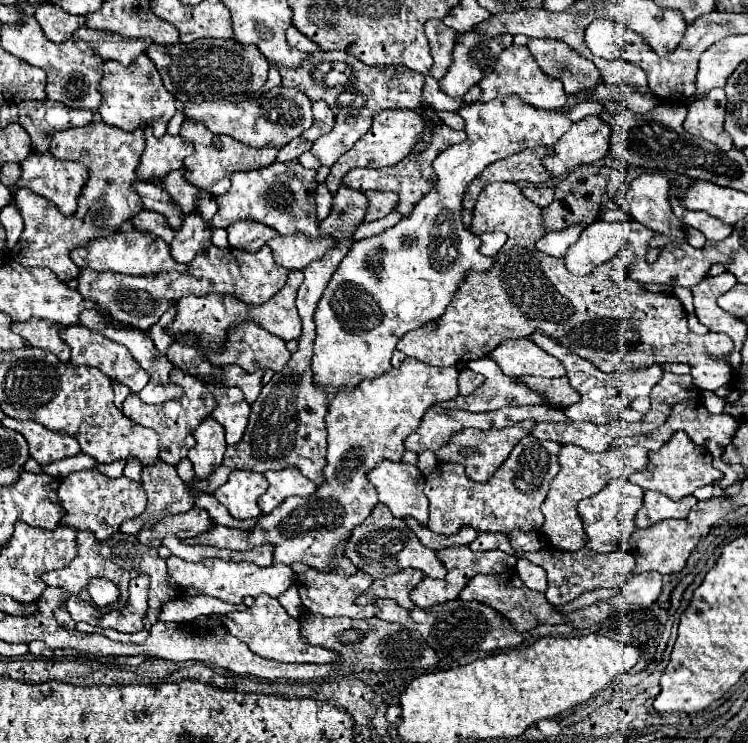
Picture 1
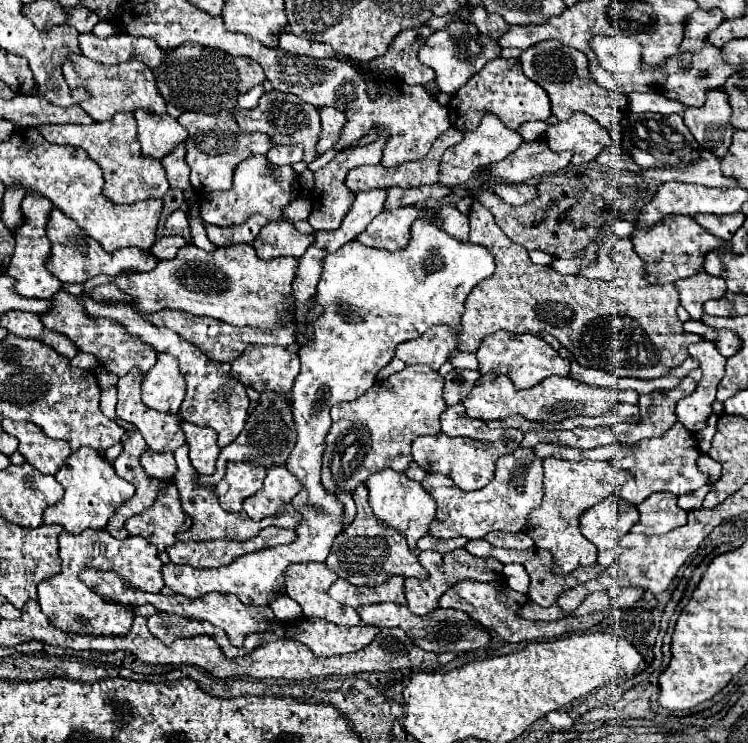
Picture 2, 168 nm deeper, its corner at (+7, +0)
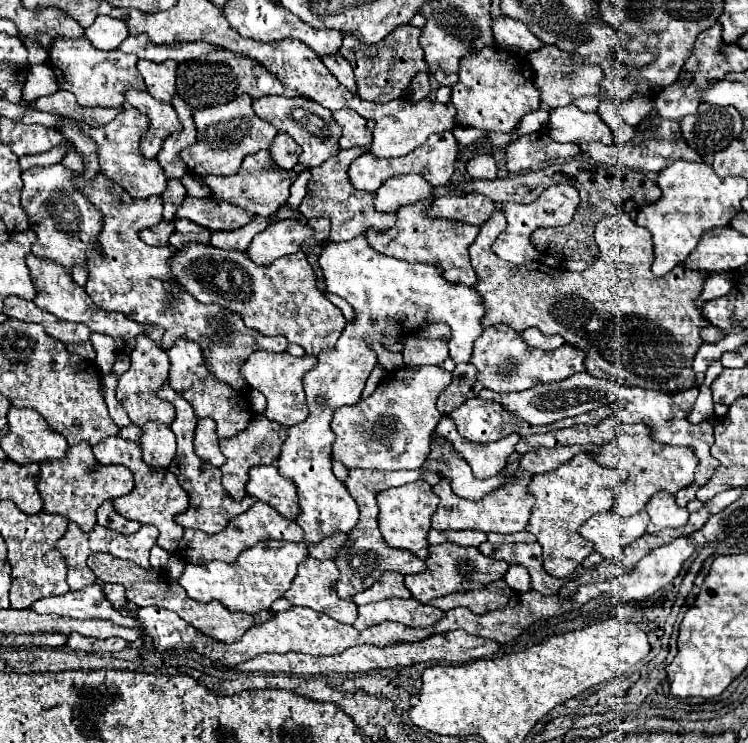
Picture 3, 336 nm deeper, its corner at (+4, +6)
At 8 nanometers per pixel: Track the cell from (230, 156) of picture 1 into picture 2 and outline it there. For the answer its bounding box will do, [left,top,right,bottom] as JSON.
[180,113,272,195]

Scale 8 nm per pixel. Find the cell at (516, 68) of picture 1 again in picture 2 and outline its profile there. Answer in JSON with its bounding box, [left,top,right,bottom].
[448,57,552,131]

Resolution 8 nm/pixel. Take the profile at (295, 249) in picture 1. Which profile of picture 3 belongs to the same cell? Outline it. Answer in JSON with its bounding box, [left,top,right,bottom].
[247,219,313,267]

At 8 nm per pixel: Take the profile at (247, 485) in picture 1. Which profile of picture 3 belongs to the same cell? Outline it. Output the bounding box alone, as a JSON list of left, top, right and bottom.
[219,413,287,501]

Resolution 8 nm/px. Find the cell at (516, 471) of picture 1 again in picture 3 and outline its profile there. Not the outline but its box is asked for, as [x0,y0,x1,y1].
[431,463,533,533]

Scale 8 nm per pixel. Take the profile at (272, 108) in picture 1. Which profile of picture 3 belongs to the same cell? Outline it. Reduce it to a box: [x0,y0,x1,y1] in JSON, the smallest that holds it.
[253,95,341,169]

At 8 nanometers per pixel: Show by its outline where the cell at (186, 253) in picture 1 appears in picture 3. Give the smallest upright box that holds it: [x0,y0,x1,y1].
[139,221,173,245]

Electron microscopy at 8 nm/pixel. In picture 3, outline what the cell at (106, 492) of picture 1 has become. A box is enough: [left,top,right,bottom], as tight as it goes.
[37,443,133,531]

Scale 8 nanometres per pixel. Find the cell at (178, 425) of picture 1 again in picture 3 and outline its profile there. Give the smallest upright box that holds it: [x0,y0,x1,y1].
[115,333,175,427]

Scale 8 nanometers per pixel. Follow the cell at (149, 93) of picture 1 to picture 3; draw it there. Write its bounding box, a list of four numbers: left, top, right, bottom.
[51,37,145,107]

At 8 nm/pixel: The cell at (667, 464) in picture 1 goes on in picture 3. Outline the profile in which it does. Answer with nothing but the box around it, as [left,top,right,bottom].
[595,423,699,517]

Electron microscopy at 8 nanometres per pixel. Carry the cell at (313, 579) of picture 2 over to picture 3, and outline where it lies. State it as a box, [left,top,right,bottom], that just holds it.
[283,559,357,625]

